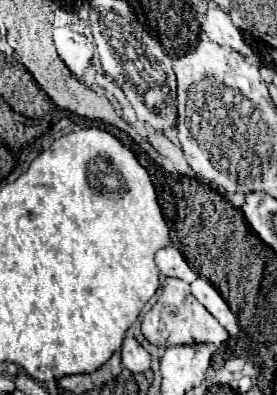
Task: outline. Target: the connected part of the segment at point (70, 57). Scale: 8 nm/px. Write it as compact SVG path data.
M64 27L64 33L54 31L54 41L56 41L56 49L64 65L80 83L84 83L84 71L94 57L94 45L84 35L68 27Z

